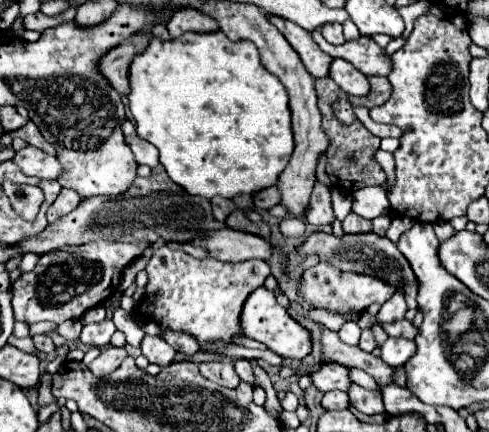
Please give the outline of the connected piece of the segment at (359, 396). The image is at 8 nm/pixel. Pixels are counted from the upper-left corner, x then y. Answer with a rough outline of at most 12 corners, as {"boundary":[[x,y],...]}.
{"boundary":[[351,384],[349,404],[367,416],[385,414],[379,390]]}

